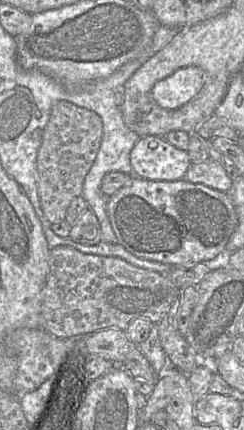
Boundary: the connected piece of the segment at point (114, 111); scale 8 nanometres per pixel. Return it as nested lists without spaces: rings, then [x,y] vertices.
[[[165,25],[159,26],[153,36],[151,46],[145,54],[137,59],[125,63],[109,77],[96,82],[87,83],[76,88],[66,88],[61,83],[44,74],[44,77],[49,78],[49,82],[44,82],[42,89],[51,98],[53,98],[54,104],[58,100],[67,100],[79,107],[95,112],[102,119],[103,136],[101,145],[97,157],[85,177],[81,197],[86,200],[88,209],[91,210],[98,219],[103,242],[116,244],[116,237],[106,212],[108,197],[106,197],[101,191],[102,180],[109,172],[122,172],[134,176],[130,162],[130,153],[140,138],[140,136],[130,130],[125,124],[121,107],[117,106],[115,103],[114,90],[119,86],[123,86],[149,58],[159,52],[177,34],[177,30],[178,28],[168,27]]]

